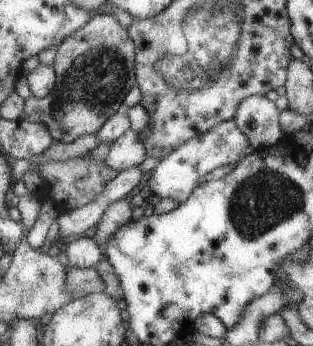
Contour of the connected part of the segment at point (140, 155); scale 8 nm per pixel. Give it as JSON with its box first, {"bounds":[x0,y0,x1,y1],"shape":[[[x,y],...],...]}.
{"bounds":[104,128,146,172],"shape":[[[130,128],[112,142],[108,155],[104,159],[112,169],[121,172],[132,166],[139,166],[146,157],[144,144],[137,133]]]}

